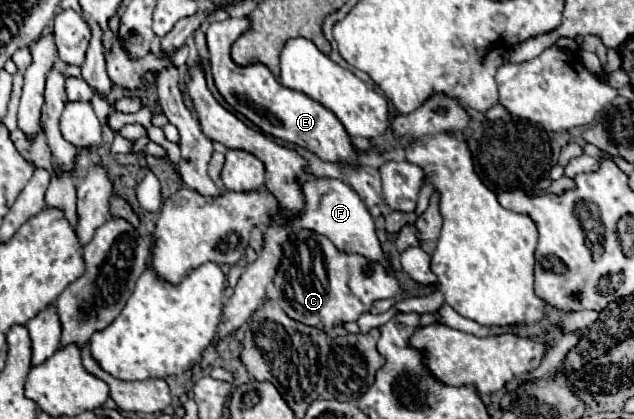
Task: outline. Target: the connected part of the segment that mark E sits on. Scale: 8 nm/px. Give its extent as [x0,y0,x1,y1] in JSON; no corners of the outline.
[207,16,357,162]

